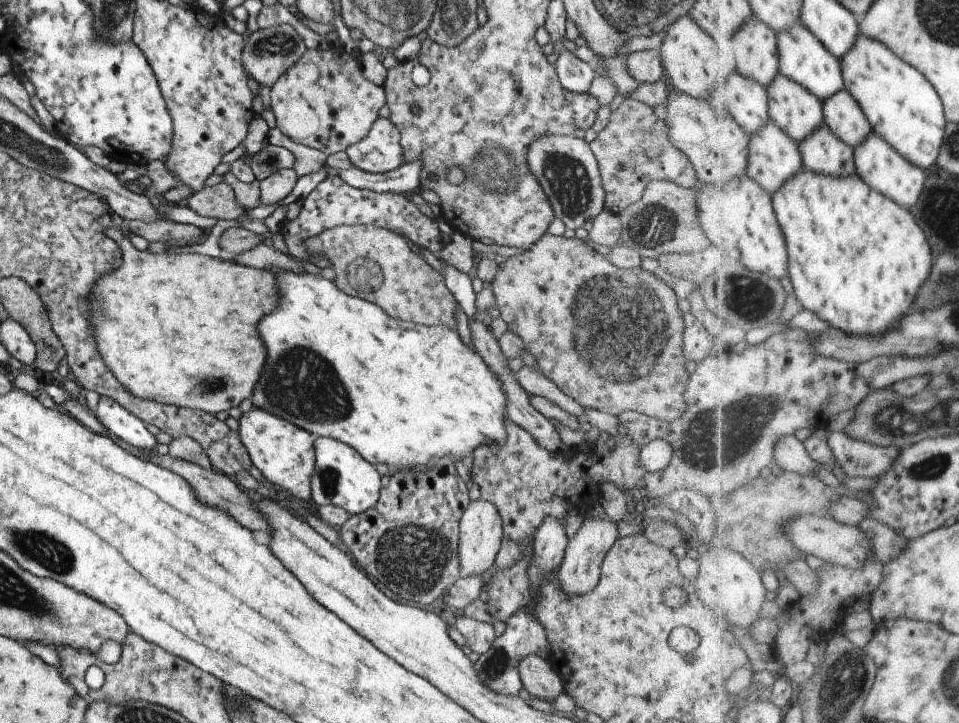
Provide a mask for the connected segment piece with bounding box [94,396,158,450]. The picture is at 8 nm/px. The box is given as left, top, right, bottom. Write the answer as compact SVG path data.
M100 396L95 406L95 418L116 440L124 440L137 450L154 450L157 440L145 429L144 422L117 404L109 396Z

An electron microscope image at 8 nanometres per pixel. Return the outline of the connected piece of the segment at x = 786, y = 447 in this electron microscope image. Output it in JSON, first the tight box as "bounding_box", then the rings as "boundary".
{"bounding_box":[775,436,820,476],"boundary":[[[797,436],[782,437],[775,446],[776,464],[784,472],[793,472],[801,476],[813,474],[820,462],[815,462],[807,450],[804,441]]]}

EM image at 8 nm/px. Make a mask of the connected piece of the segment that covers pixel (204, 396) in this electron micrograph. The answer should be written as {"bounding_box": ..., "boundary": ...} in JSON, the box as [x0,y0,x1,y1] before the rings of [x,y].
{"bounding_box":[89,226,277,416],"boundary":[[[111,226],[103,227],[105,236],[111,238],[119,250],[121,250],[121,266],[109,274],[103,274],[95,280],[95,284],[91,286],[89,290],[89,326],[91,326],[91,332],[93,332],[93,338],[95,338],[95,350],[101,358],[101,362],[105,364],[105,368],[113,374],[113,378],[129,392],[133,394],[135,398],[141,398],[141,400],[155,401],[159,404],[175,405],[175,408],[188,408],[199,410],[201,412],[207,412],[214,416],[219,416],[219,411],[229,410],[233,406],[237,407],[237,404],[245,398],[249,398],[251,388],[259,376],[259,368],[263,364],[263,346],[259,344],[259,338],[255,336],[255,326],[259,322],[259,318],[271,314],[271,310],[275,310],[275,304],[277,304],[277,286],[275,286],[275,278],[273,278],[273,272],[269,269],[254,269],[251,267],[243,266],[243,264],[237,264],[230,260],[228,255],[222,255],[219,257],[208,257],[198,253],[181,253],[181,254],[168,254],[157,253],[151,254],[150,252],[139,251],[131,245],[128,238],[124,238],[120,227]]]}

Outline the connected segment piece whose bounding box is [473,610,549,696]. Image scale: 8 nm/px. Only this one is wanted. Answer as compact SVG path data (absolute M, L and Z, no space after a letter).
M515 610L505 622L505 632L495 637L491 642L491 648L480 654L473 668L479 677L479 680L486 685L489 690L503 694L503 696L517 696L521 690L522 684L518 675L519 661L525 656L536 651L548 651L549 642L545 638L545 632L541 624L533 618L531 610Z

